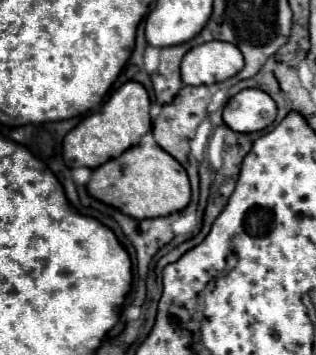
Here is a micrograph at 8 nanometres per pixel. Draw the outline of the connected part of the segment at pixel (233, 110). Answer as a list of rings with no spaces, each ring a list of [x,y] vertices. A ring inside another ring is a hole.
[[[243,89],[223,109],[223,121],[237,133],[253,133],[275,121],[277,103],[261,89]]]

